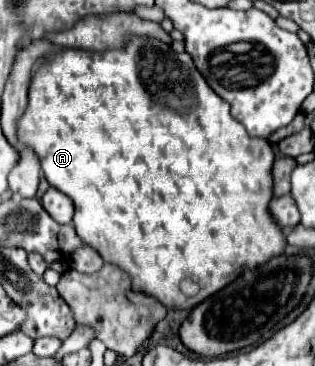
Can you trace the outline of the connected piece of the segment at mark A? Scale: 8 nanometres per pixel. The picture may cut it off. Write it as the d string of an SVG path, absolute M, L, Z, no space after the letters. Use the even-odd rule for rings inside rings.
M132 35L120 49L106 49L106 51L62 49L60 53L54 55L54 59L40 65L38 71L34 73L28 89L28 107L16 123L16 133L20 145L26 145L36 153L48 183L58 191L66 193L74 201L74 209L76 209L74 227L78 237L86 245L94 247L104 257L106 263L120 265L126 273L130 273L132 281L136 281L134 287L136 291L156 297L166 307L180 307L180 309L194 307L196 303L216 293L220 287L228 285L228 281L232 281L232 277L236 277L240 269L258 265L260 261L266 261L276 253L282 253L286 247L282 229L272 221L272 217L268 217L268 201L272 199L270 169L274 163L272 145L266 139L250 137L246 129L230 115L230 105L208 87L204 77L198 73L192 57L186 51L176 53L168 43L160 39ZM186 277L198 283L200 287L198 295L186 297L180 291L180 281L184 281Z

